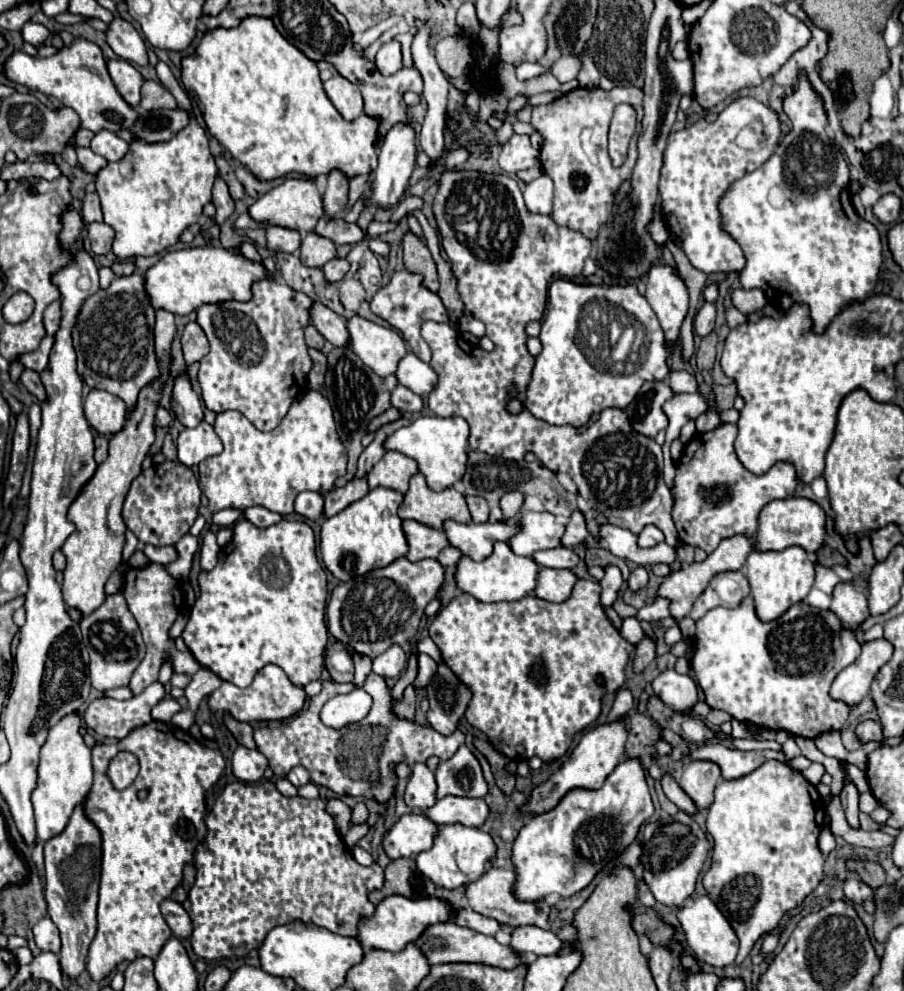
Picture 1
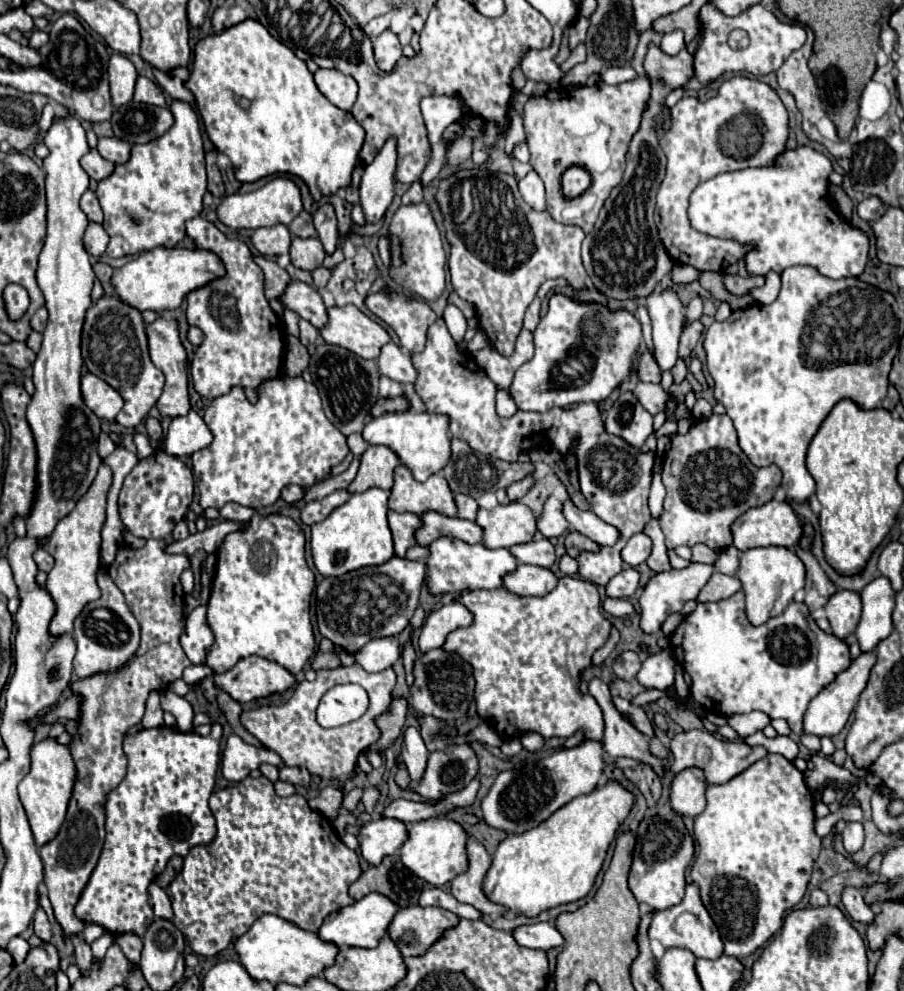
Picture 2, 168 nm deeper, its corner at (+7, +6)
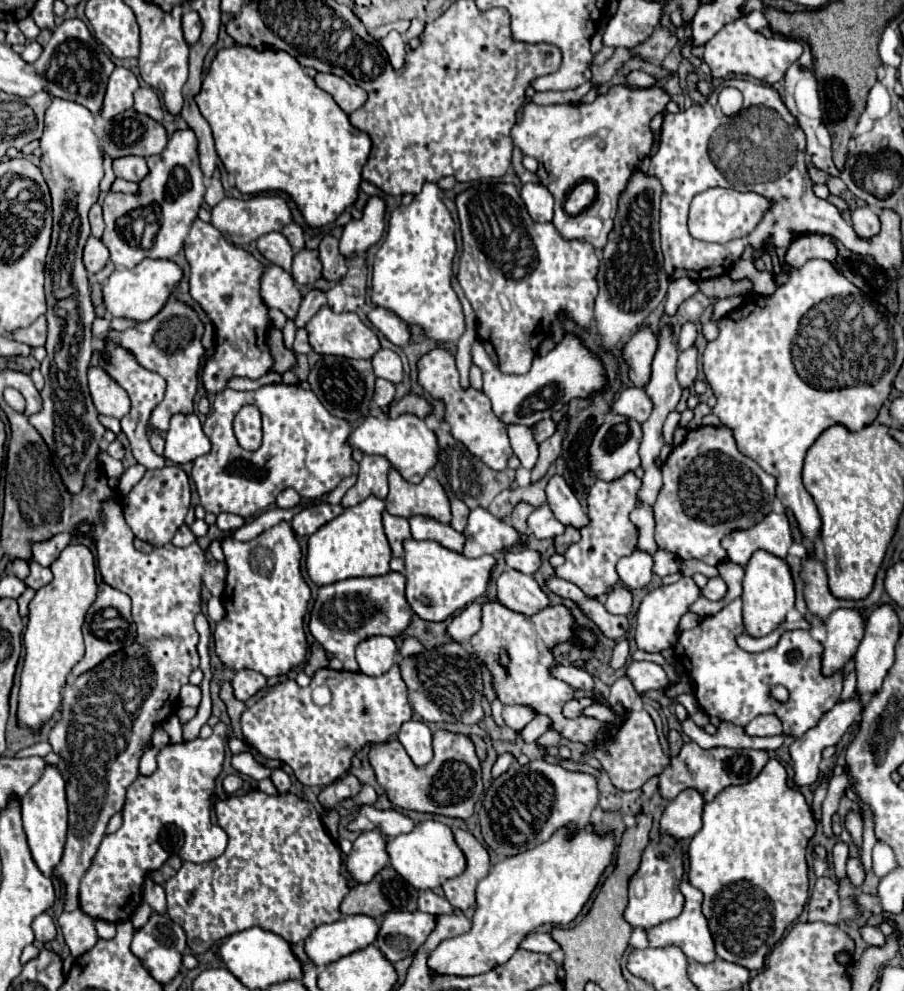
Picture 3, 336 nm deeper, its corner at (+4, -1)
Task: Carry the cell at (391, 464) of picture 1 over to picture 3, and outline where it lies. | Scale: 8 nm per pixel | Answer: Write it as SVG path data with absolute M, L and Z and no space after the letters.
M364 455L360 461L358 481L354 487L350 487L346 491L340 505L344 509L354 507L370 495L374 495L378 499L386 499L386 495L388 495L388 481L386 481L388 471L390 471L390 461L386 457Z

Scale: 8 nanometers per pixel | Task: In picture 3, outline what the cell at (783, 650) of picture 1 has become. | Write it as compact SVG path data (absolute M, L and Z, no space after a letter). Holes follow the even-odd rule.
M734 599L718 615L704 617L698 627L682 631L674 647L676 659L694 679L696 701L708 715L746 727L754 717L774 713L782 719L784 735L800 737L836 705L842 691L842 673L832 677L822 675L822 645L814 641L808 631L788 631L774 649L764 653L740 649L736 645L736 635L744 633L740 603L740 599ZM774 685L784 685L790 691L786 703L778 703L770 695Z

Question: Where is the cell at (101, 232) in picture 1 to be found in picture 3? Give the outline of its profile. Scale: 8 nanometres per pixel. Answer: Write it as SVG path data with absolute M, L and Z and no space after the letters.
M90 237L86 247L84 247L84 267L86 271L92 275L92 273L98 273L108 261L108 249L106 245L100 241L100 239L94 239Z

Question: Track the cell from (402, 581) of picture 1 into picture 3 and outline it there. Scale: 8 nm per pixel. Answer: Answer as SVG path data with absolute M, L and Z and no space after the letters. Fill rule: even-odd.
M386 573L380 577L344 579L318 589L308 629L312 637L326 649L326 653L338 657L346 671L358 671L354 647L370 635L398 637L410 623L412 611L406 607L404 597L406 577L402 573ZM368 615L372 619L368 619Z

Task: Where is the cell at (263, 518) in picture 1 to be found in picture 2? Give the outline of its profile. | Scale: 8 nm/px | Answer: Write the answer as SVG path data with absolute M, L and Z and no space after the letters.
M229 502L225 504L221 510L221 518L225 520L233 520L233 522L247 522L251 516L253 516L253 508L245 508L241 504L235 504L235 502Z

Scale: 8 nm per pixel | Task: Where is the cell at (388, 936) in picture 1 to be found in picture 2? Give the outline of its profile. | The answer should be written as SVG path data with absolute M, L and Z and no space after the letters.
M367 894L365 898L357 900L355 904L341 908L339 912L331 912L323 926L319 928L319 938L325 942L333 942L337 946L359 946L359 948L375 948L383 936L387 936L387 928L395 914L399 912L399 906L391 902L383 894Z

